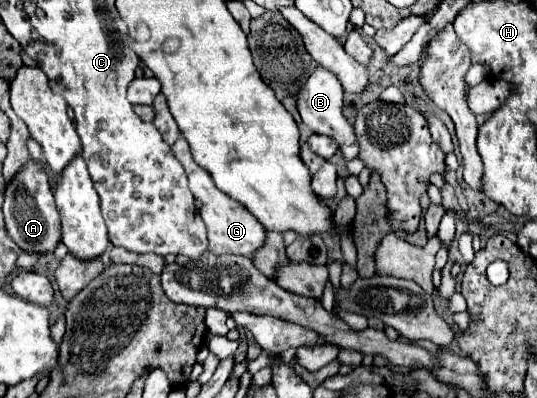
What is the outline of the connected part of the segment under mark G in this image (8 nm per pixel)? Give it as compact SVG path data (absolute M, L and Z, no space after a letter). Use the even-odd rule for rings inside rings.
M179 138L171 150L175 152L175 158L183 164L187 176L189 176L189 190L193 192L193 196L203 204L199 214L207 226L207 238L209 238L209 250L217 256L221 254L243 254L243 256L251 256L265 240L265 228L259 224L259 220L255 220L255 216L251 216L251 212L247 212L247 208L243 208L237 200L231 200L231 196L227 196L225 192L221 192L215 182L211 180L211 174L203 168L199 168L199 164L195 164L195 160L191 158L189 152L189 144Z

